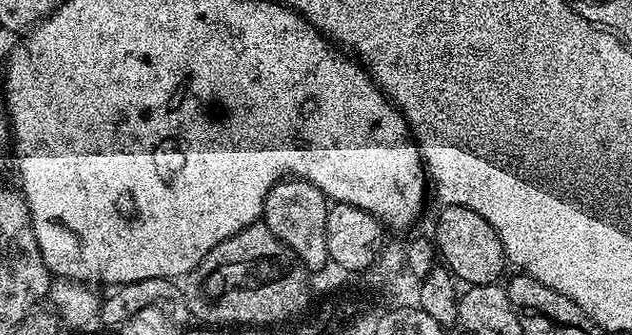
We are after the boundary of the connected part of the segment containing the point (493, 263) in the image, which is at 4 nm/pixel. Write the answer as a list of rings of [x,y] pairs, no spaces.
[[[447,204],[441,209],[434,224],[432,239],[436,245],[441,263],[450,269],[450,275],[463,285],[496,284],[503,279],[502,271],[508,268],[506,251],[496,234],[496,230],[476,210],[464,206]]]

